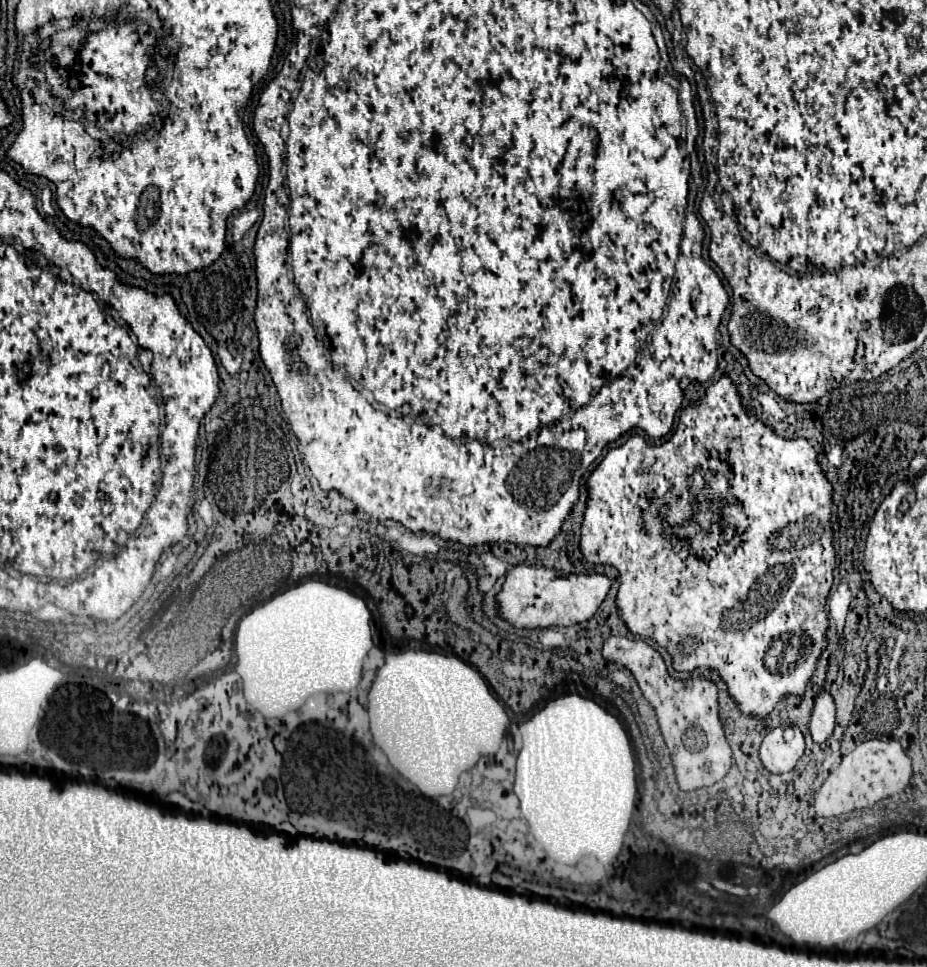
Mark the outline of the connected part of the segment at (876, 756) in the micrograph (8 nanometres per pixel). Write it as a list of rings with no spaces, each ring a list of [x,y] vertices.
[[[865,740],[853,752],[843,756],[841,764],[831,770],[815,796],[819,816],[839,816],[843,812],[861,810],[875,802],[901,792],[911,780],[911,760],[895,740]]]

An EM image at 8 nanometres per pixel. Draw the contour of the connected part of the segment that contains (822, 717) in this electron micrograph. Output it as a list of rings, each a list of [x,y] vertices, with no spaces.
[[[821,692],[809,720],[809,730],[815,742],[825,742],[835,728],[835,702],[829,692]]]

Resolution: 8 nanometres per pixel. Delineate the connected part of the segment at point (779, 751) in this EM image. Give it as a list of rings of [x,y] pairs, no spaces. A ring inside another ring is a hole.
[[[781,724],[767,732],[759,756],[769,772],[781,774],[793,770],[803,752],[805,752],[805,738],[801,730],[791,724],[789,726]]]

